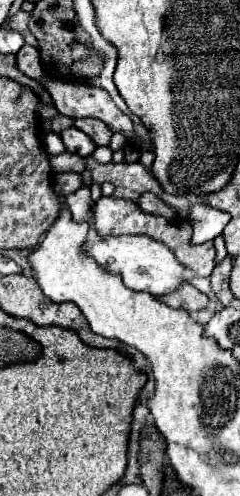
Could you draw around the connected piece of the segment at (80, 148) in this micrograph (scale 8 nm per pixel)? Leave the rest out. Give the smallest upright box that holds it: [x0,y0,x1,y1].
[60,127,96,157]

